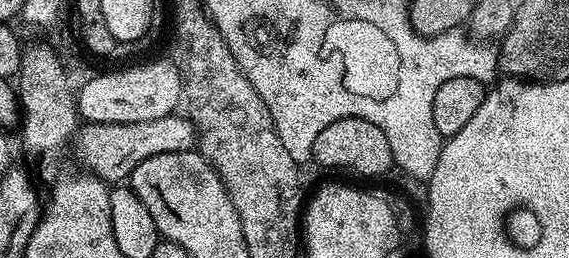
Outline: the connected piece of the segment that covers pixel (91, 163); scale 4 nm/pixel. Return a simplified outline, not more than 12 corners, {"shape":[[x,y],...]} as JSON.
{"shape":[[181,112],[131,124],[82,125],[77,158],[107,184],[143,160],[194,149]]}

